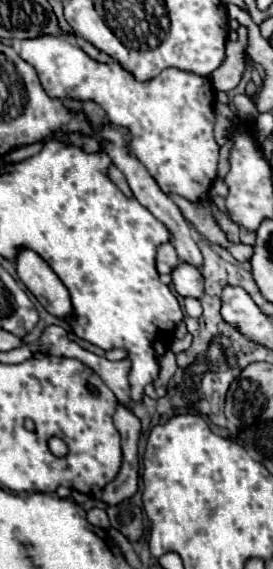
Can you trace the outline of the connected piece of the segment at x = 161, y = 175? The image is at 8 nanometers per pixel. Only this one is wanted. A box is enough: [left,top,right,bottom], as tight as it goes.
[21,36,219,200]

